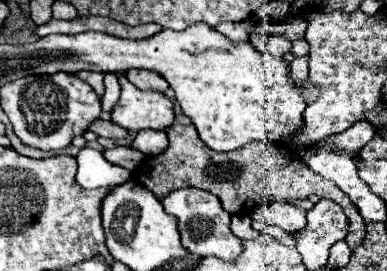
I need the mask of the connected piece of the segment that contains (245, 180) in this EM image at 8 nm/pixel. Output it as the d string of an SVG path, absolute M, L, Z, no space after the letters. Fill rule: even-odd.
M172 124L166 134L170 138L168 148L156 158L146 158L134 170L134 180L146 186L156 198L166 196L174 188L190 186L214 194L228 214L242 214L268 202L286 202L290 198L308 198L310 194L318 194L320 198L334 200L342 206L350 222L346 244L352 250L362 244L364 220L352 200L336 184L330 184L330 180L322 180L322 176L310 172L310 168L302 164L300 154L290 150L286 144L274 144L272 140L256 140L254 144L246 144L246 148L238 148L234 152L214 152L200 140L194 124Z

